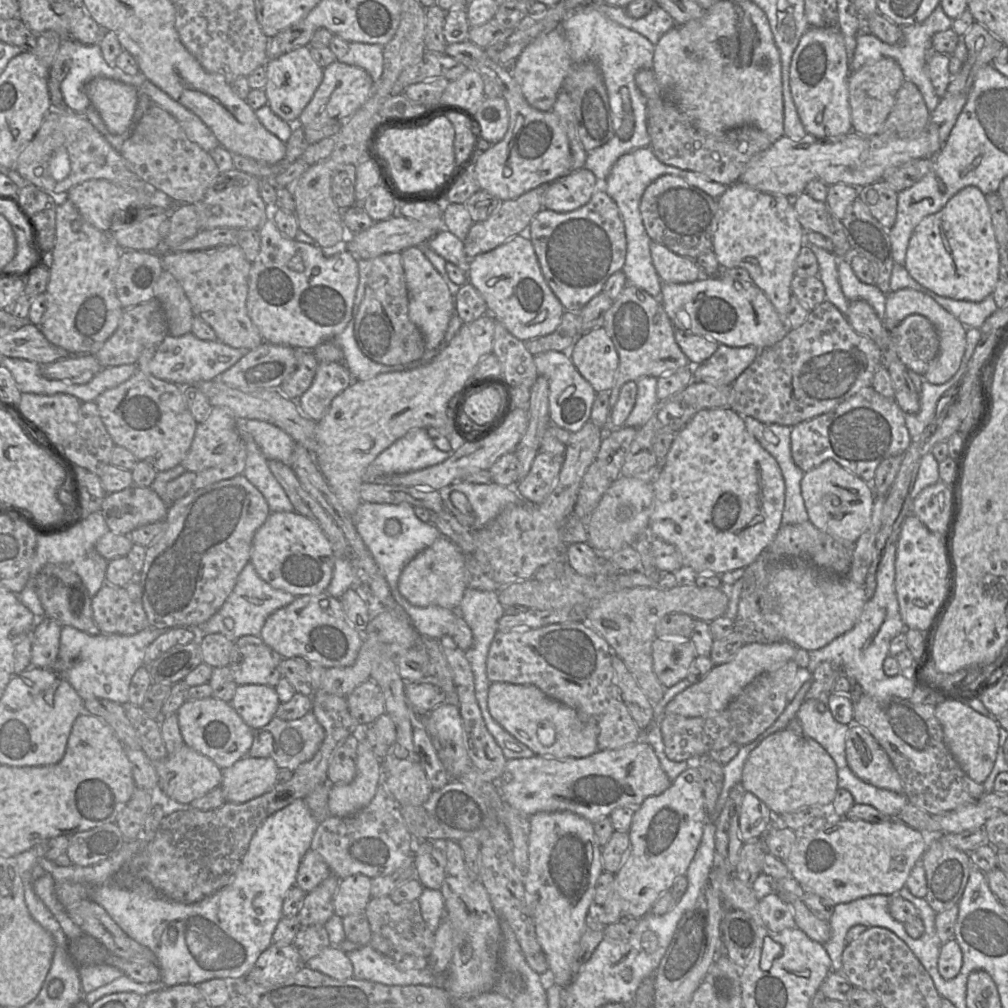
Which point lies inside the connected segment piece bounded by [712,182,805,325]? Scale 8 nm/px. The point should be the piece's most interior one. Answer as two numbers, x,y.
760,232

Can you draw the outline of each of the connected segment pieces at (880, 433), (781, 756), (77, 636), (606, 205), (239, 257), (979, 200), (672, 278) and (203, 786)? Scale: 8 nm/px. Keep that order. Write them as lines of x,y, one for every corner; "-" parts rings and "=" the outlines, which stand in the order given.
871,386
862,388
832,411
792,427
790,438
792,458
803,472
827,460
833,460
867,483
872,482
876,468
884,459
893,456
902,457
912,442
905,422
905,413
894,399
880,395
=
783,729
766,737
749,754
742,771
745,791
763,801
774,815
809,806
829,806
838,789
837,766
829,753
804,733
=
62,626
58,660
71,662
71,667
60,674
83,701
98,698
124,704
129,699
128,690
134,673
144,665
147,648
168,630
149,626
134,635
90,635
73,626
=
602,183
591,199
571,212
555,212
542,208
529,224
533,245
543,277
565,311
579,312
595,295
602,292
607,279
622,270
626,256
624,224
614,200
604,191
=
238,244
199,251
168,251
162,256
162,265
181,284
194,315
215,331
217,340
232,348
248,350
264,342
247,312
251,262
=
977,187
957,192
937,213
926,216
910,238
904,267
920,285
935,294
972,302
992,295
999,276
999,244
985,196
=
651,241
650,253
663,283
686,284
704,277
695,260
677,255
661,244
=
183,744
180,749
167,756
165,764
164,793
173,802
189,805
189,803
210,790
220,786
222,770
209,758

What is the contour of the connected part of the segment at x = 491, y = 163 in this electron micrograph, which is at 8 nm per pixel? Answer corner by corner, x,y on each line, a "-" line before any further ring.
469,40
448,44
445,54
465,65
467,69
495,80
507,103
509,125
504,137
499,142
492,143
489,149
477,157
473,166
479,189
500,201
510,200
572,171
569,142
557,115
553,111
540,111
531,107
511,71
492,61
483,48
477,47

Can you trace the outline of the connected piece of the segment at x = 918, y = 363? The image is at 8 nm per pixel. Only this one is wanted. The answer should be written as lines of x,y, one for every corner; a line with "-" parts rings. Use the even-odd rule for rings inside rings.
918,314
906,317
890,331
894,350
910,371
923,376
939,351
939,336
931,322

